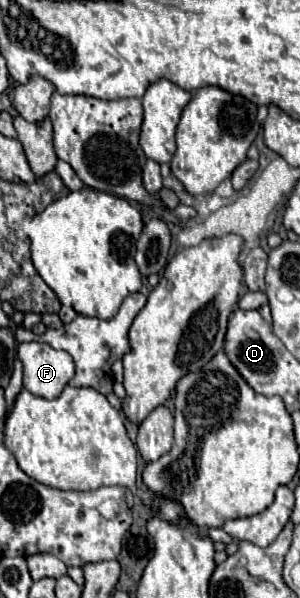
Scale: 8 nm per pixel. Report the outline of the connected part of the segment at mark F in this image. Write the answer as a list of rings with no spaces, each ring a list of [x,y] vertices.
[[[22,342],[18,358],[24,364],[24,388],[34,396],[52,400],[74,376],[72,356],[42,342]]]

